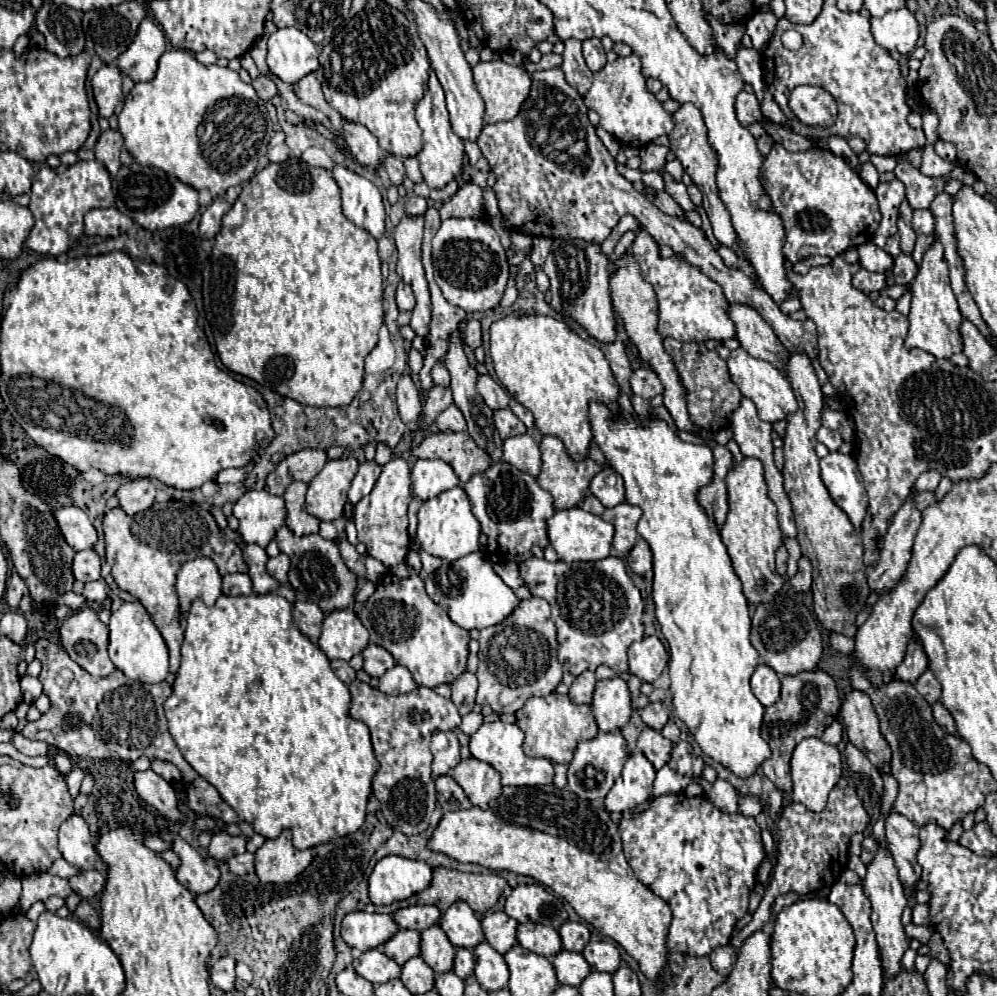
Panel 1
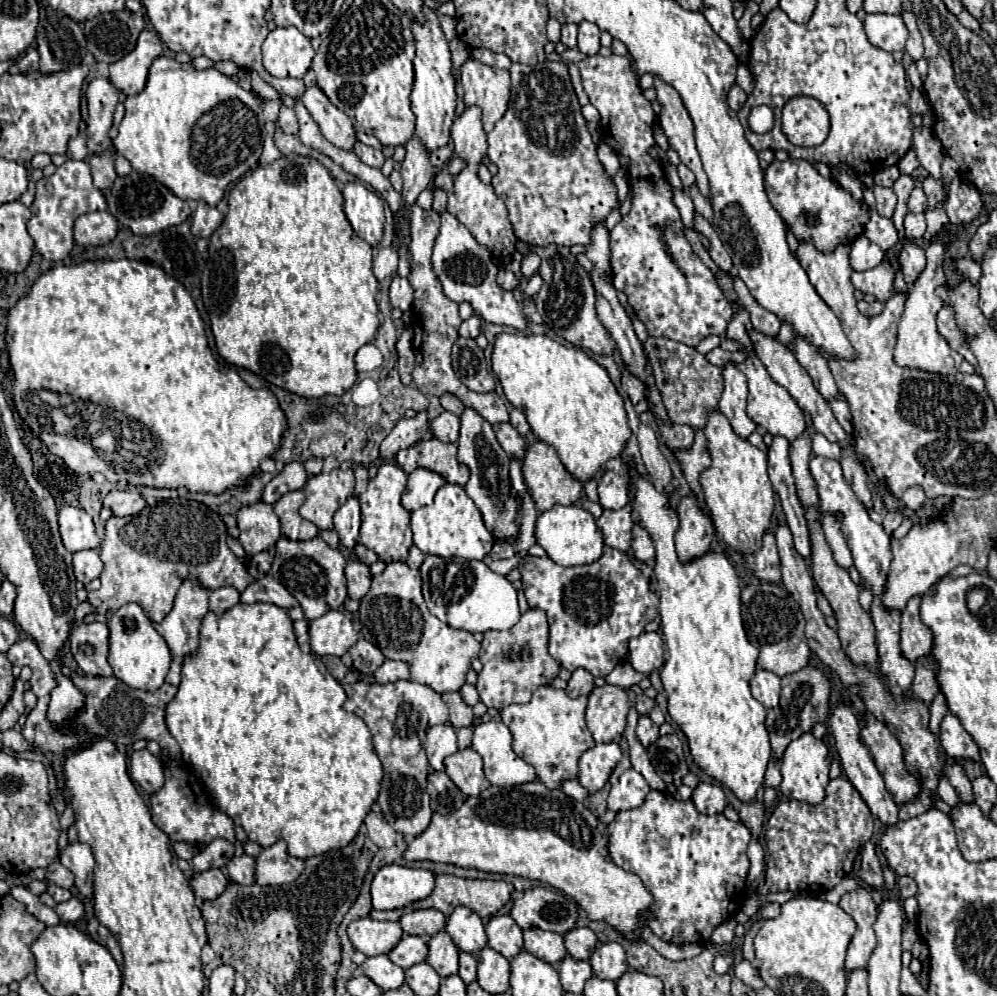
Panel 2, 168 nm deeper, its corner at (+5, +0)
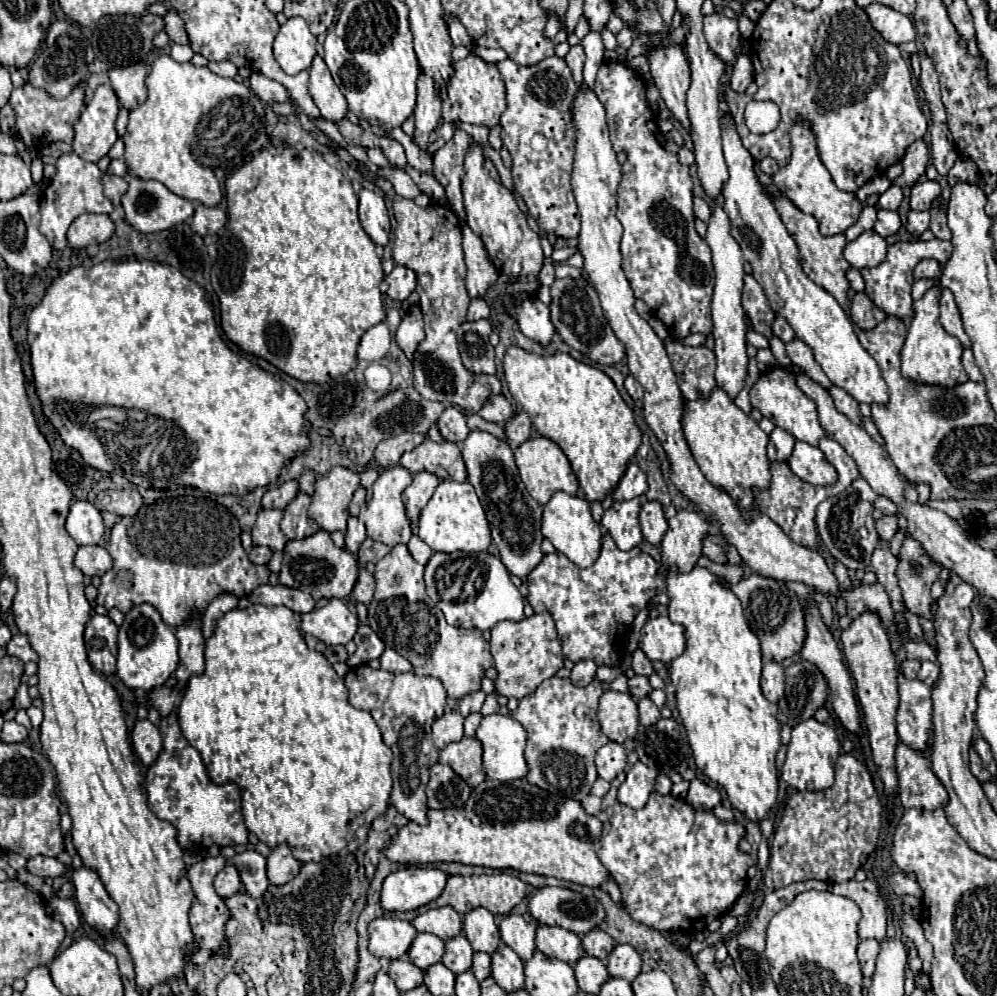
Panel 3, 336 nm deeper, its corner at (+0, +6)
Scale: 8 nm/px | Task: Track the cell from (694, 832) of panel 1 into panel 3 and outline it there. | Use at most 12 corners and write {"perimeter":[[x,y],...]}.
{"perimeter":[[652,791],[598,857],[634,921],[696,935],[748,885],[742,823]]}

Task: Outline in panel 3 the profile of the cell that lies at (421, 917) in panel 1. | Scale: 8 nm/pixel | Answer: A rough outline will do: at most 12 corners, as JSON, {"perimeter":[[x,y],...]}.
{"perimeter":[[452,907],[428,909],[412,925],[442,941],[462,931]]}

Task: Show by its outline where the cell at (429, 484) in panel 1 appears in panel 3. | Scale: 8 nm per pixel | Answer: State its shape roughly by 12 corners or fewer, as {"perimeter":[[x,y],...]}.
{"perimeter":[[416,473],[402,493],[412,525],[434,495],[440,479]]}

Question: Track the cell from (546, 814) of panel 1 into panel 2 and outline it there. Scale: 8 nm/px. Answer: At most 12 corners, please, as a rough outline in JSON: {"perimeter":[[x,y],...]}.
{"perimeter":[[541,781],[433,813],[407,861],[535,879],[639,937],[653,895]]}

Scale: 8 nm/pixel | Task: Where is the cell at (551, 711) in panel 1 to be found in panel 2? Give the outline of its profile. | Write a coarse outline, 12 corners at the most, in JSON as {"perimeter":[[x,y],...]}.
{"perimeter":[[539,687],[501,711],[513,751],[547,789],[595,745],[587,697]]}

